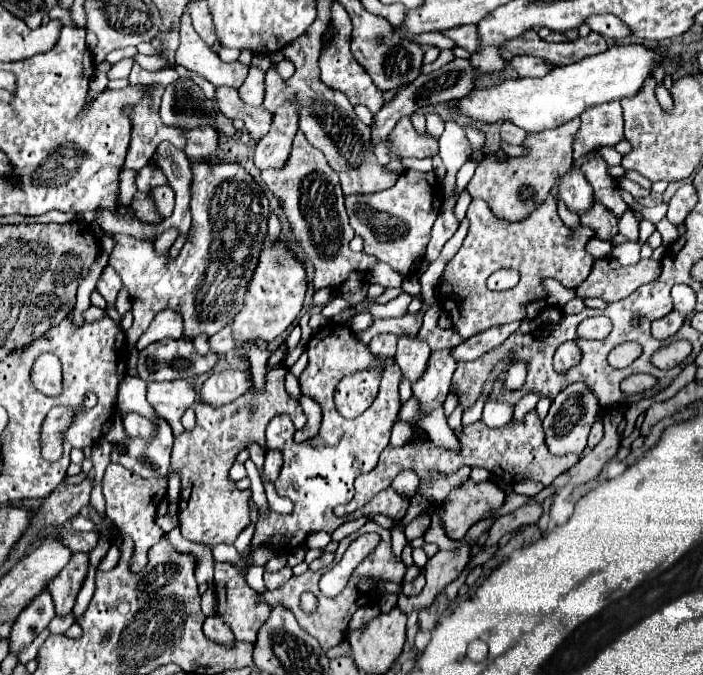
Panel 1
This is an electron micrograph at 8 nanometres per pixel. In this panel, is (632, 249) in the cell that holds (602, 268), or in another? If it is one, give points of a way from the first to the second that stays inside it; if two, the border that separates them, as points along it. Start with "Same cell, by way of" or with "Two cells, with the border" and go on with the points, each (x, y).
Two cells, with the border (610, 257), (617, 260), (617, 262), (624, 267), (637, 264), (637, 262), (640, 262), (642, 259)

